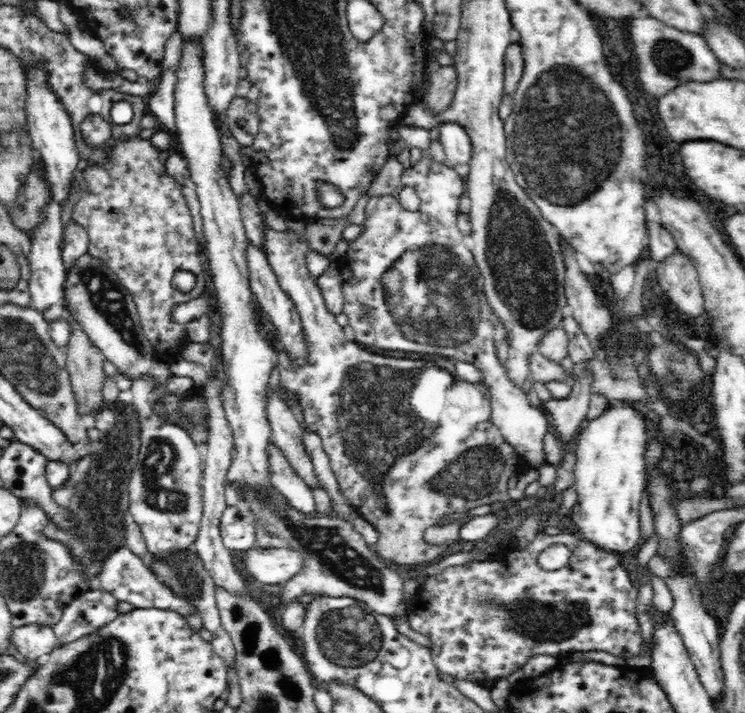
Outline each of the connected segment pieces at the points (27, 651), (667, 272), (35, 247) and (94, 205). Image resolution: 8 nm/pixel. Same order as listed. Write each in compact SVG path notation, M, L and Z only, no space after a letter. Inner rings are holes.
M26 624L26 626L14 628L12 641L18 652L30 662L52 652L60 645L53 628L38 624Z
M677 249L660 262L656 274L655 282L678 310L689 318L697 318L704 312L701 280L690 257Z
M50 200L45 208L45 222L41 224L35 237L31 239L29 293L31 294L31 306L41 313L48 310L50 306L54 306L54 304L63 304L64 302L67 270L63 263L59 245L63 233L61 212L62 208L59 204Z
M141 137L128 138L121 147L107 152L108 164L82 170L84 194L72 208L72 221L87 232L87 254L105 264L131 294L143 335L154 347L156 357L170 364L188 346L185 324L174 318L173 308L204 293L209 276L194 235L191 210L182 185L165 169L171 152L155 150ZM181 270L196 276L196 286L188 294L172 287L172 277Z

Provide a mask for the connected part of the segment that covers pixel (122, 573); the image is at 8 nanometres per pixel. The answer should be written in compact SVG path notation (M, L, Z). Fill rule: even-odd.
M121 546L112 553L106 560L103 572L99 577L101 589L106 589L119 602L130 603L135 608L160 608L177 610L182 616L187 617L190 613L198 613L194 605L188 604L188 601L178 597L168 589L161 581L150 571L146 562L134 554L128 547Z

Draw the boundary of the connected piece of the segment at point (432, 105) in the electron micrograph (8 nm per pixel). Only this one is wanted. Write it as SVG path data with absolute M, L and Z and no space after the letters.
M435 59L428 62L425 70L426 74L431 74L431 87L422 98L426 100L428 108L434 113L442 114L453 100L457 83L458 73L455 65L440 66Z

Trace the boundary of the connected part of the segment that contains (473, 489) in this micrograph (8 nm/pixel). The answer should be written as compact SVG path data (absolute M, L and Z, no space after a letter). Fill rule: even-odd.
M265 224L265 228L267 228L266 234L264 234L264 237L266 237L266 242L264 252L266 254L266 258L268 259L268 262L270 263L270 266L273 268L274 273L276 273L278 282L280 287L282 287L282 290L292 299L292 302L296 305L297 311L299 312L299 315L302 319L302 329L304 329L304 337L306 337L306 341L308 341L308 360L306 360L306 365L302 367L298 367L291 358L285 353L284 350L278 351L278 356L276 358L277 365L278 365L278 372L280 373L280 379L279 384L285 388L285 390L288 390L289 392L297 394L297 398L299 399L299 404L302 406L303 410L303 416L305 418L305 422L307 424L307 428L314 432L316 435L319 436L321 439L321 443L323 446L323 451L328 455L329 458L329 465L332 469L332 472L334 473L334 476L336 476L336 480L338 481L339 487L341 488L341 491L343 492L343 495L345 496L346 500L348 500L348 504L354 510L356 510L365 520L367 520L370 524L374 526L374 528L378 531L378 540L376 544L374 544L373 550L378 551L379 556L382 556L383 560L389 561L391 564L398 564L400 565L419 565L421 563L424 563L426 565L427 563L432 562L435 559L442 559L444 558L442 556L442 552L446 550L452 543L451 542L444 542L444 544L428 544L423 540L423 532L431 526L434 525L442 525L440 524L440 518L443 517L446 514L451 514L455 512L466 512L470 508L476 508L476 506L484 506L484 504L492 504L492 502L506 502L506 500L510 500L510 495L508 495L508 480L510 480L510 476L512 474L516 474L516 472L528 472L528 470L533 469L533 465L530 465L528 461L525 460L525 457L520 455L520 462L518 462L518 456L514 454L514 447L513 445L508 444L508 442L505 440L505 437L501 435L501 432L498 430L498 427L496 424L494 424L494 421L491 419L490 416L490 391L489 388L486 388L486 385L482 383L470 383L469 381L464 381L458 378L457 374L453 370L446 370L446 368L438 368L436 366L436 362L434 360L408 360L408 358L392 358L384 355L380 355L378 353L371 353L370 351L366 351L366 349L362 349L358 343L355 341L346 341L346 337L344 337L344 332L342 331L342 326L338 324L336 321L336 317L334 314L330 313L328 311L328 307L326 307L326 301L324 301L324 297L322 297L322 291L320 291L320 287L316 285L316 278L312 278L312 275L310 274L310 271L308 270L307 264L306 264L306 254L309 251L308 246L309 242L307 241L307 234L304 232L304 234L300 234L298 230L294 230L294 228L284 228L282 232L278 232L275 230L270 229L268 225Z

